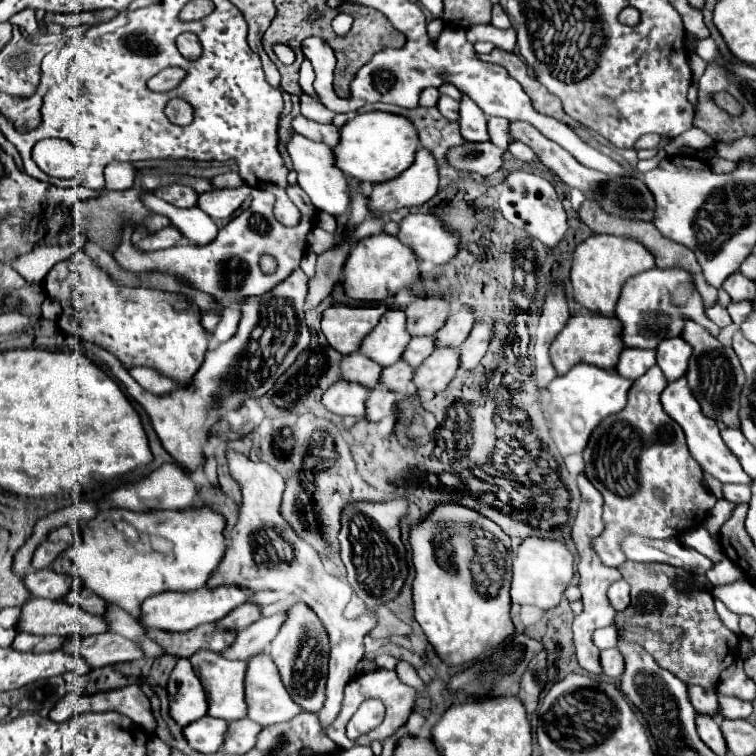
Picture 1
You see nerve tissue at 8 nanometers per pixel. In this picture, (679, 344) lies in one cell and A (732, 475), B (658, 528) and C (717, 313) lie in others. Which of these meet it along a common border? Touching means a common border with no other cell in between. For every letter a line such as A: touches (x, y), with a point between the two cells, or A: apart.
A: touches (676, 379)
B: touches (662, 372)
C: apart

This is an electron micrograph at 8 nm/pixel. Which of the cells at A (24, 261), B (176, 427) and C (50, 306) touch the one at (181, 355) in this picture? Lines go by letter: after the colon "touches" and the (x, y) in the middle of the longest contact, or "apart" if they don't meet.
A: touches (54, 264)
B: touches (106, 351)
C: touches (59, 302)

